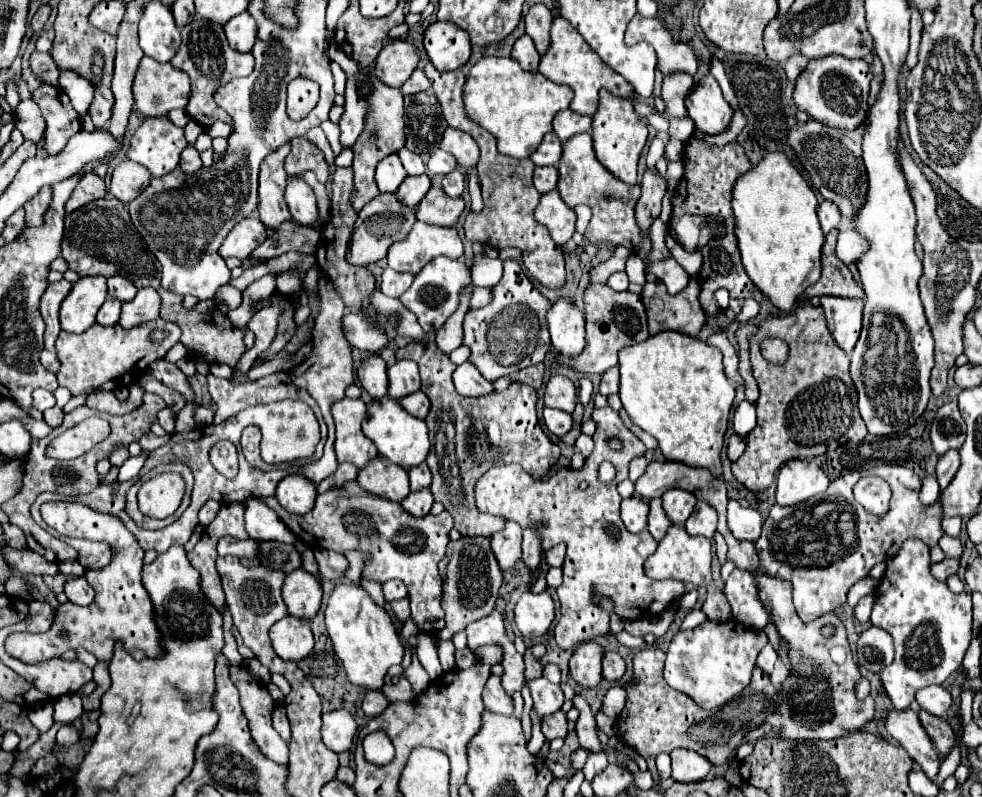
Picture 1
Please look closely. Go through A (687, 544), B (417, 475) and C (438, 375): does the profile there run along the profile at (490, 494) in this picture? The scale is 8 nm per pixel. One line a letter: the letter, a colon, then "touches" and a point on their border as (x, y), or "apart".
A: touches (659, 579)
B: apart
C: touches (488, 470)

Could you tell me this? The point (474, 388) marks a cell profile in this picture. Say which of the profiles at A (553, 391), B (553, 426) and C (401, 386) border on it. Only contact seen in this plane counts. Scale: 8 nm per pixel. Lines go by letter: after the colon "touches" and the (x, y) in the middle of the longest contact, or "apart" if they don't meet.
A: apart
B: apart
C: apart

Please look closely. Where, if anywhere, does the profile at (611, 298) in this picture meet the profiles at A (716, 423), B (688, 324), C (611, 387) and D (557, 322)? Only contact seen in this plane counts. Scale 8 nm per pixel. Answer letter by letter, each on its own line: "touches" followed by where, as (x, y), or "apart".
A: touches (628, 346)
B: touches (646, 314)
C: touches (609, 368)
D: touches (585, 342)

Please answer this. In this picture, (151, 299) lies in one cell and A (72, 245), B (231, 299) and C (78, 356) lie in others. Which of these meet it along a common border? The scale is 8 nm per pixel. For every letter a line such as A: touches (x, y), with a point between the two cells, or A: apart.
A: touches (159, 296)
B: apart
C: touches (137, 325)

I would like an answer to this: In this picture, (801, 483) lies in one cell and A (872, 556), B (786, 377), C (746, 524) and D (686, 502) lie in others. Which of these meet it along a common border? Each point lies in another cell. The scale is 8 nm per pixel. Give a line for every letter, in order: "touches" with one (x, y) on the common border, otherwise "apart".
A: touches (804, 500)
B: touches (796, 458)
C: apart
D: apart

